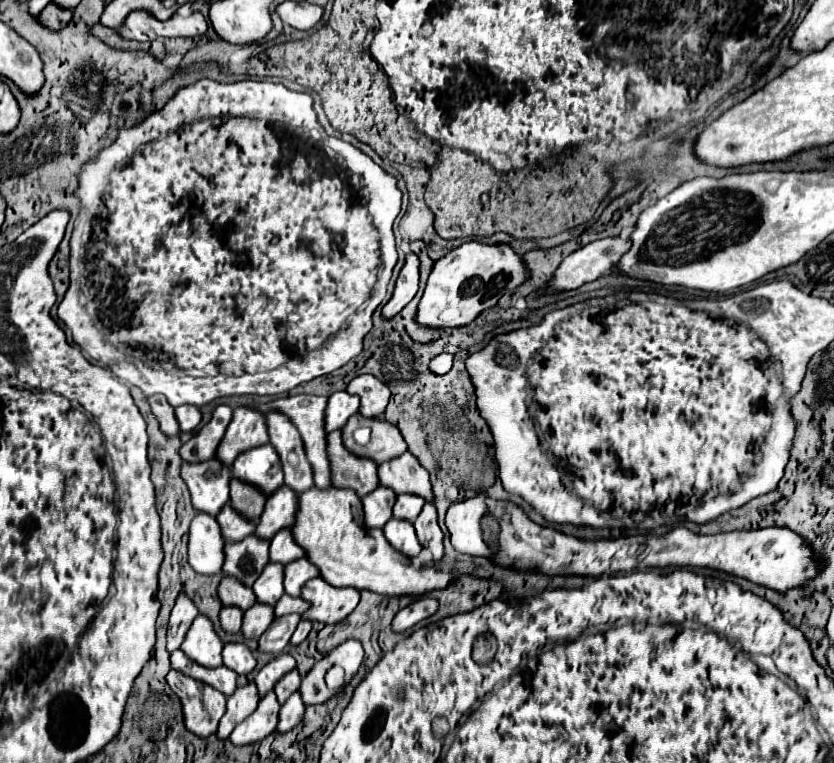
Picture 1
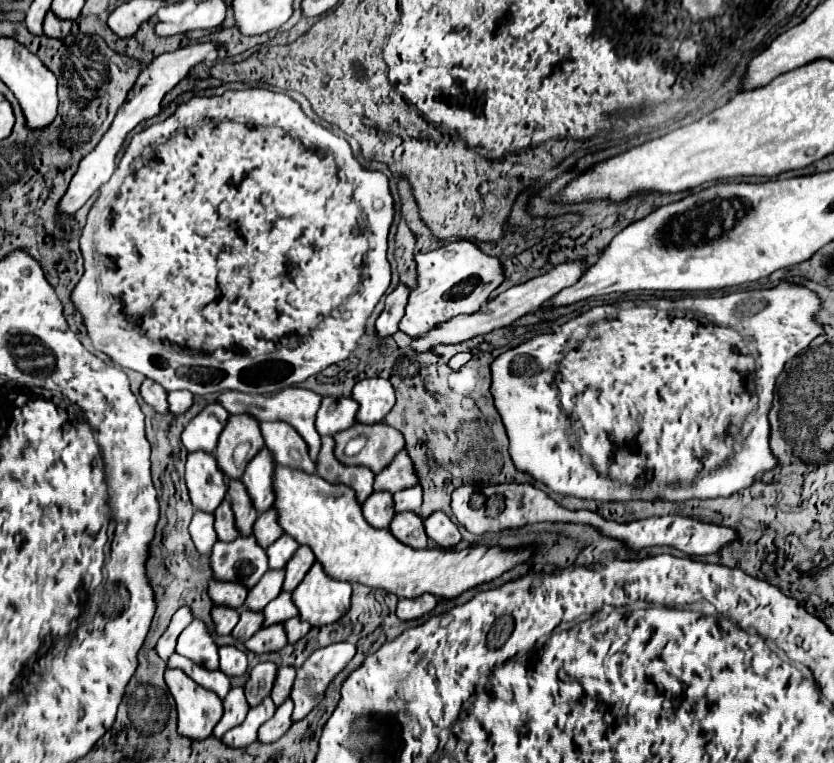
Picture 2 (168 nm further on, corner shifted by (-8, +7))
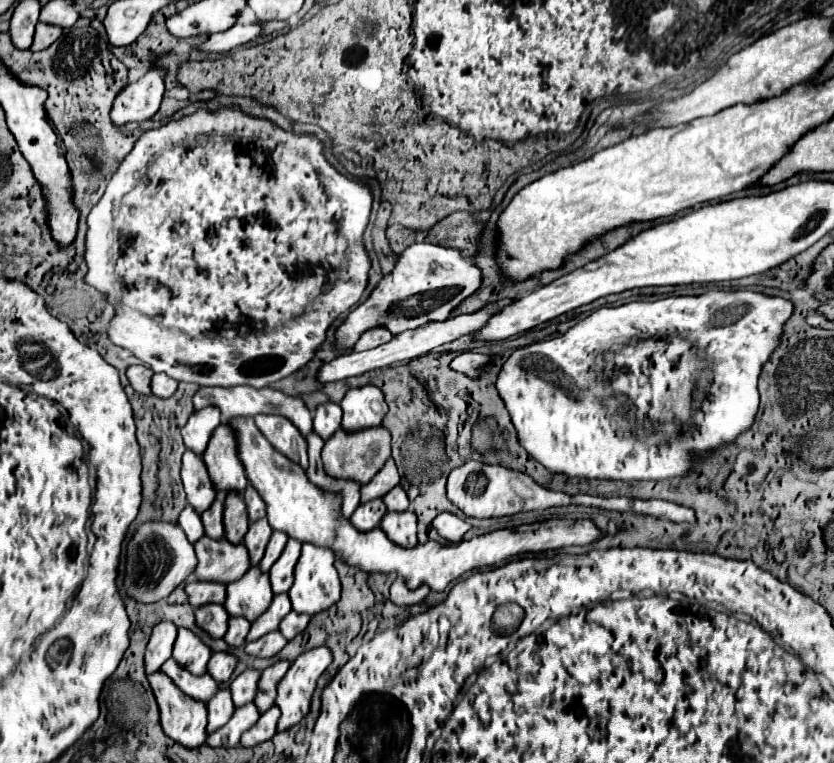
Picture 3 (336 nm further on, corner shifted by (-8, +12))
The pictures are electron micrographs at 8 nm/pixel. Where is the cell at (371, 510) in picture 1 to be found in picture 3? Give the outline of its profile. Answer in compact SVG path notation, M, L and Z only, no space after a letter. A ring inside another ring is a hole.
M374 499L374 501L368 501L368 503L362 503L358 505L358 509L352 513L350 521L356 529L360 531L368 531L368 529L374 529L382 517L386 515L386 505L382 499Z

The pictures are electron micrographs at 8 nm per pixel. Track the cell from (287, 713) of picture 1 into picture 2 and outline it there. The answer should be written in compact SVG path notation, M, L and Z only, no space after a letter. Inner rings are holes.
M286 700L284 704L280 704L276 708L274 716L264 726L260 726L260 730L258 730L258 742L274 742L280 736L284 736L284 732L292 726L290 714L292 714L292 702Z

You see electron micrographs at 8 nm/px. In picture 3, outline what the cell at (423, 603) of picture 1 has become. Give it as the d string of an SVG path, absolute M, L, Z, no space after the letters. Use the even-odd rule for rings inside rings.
M396 579L390 587L390 599L394 605L400 605L400 607L410 607L410 605L418 605L426 599L426 595L430 593L430 589L426 585L410 591L402 579Z

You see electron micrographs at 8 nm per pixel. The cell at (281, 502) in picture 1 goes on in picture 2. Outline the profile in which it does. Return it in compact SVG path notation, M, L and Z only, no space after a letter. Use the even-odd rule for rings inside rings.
M266 510L264 514L260 514L254 522L254 538L262 548L268 548L272 542L276 542L282 536L282 528L278 526L276 518L274 518L274 510Z

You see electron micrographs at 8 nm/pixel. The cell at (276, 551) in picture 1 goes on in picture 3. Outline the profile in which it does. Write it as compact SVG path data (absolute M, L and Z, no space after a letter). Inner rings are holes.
M278 531L272 533L270 543L266 547L266 553L264 553L264 557L262 557L260 565L258 565L262 571L270 571L270 565L274 565L274 561L278 561L278 557L282 555L286 541L288 541L286 533L278 533Z

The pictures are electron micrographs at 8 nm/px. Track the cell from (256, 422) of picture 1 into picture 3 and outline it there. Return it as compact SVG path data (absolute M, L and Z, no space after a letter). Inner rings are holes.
M222 423L216 427L202 459L218 491L236 489L242 493L246 489L248 481L242 461L238 461L238 447L234 445L234 429L230 425Z

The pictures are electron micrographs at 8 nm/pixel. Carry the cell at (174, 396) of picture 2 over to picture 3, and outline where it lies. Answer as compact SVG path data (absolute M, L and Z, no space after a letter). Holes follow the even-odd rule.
M156 373L156 375L152 377L152 393L154 393L156 397L162 397L162 399L172 397L172 395L176 393L176 389L178 389L178 381L170 379L168 375Z

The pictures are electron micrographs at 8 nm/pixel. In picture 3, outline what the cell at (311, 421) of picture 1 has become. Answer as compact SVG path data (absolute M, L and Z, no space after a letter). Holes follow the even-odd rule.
M236 385L236 387L200 387L198 393L194 395L194 407L202 409L208 405L216 405L222 413L222 419L230 419L230 417L256 417L258 413L274 413L274 415L284 415L286 419L290 419L298 431L302 433L302 437L308 437L308 433L312 431L312 411L306 407L306 403L300 397L292 397L286 395L282 391L264 387L264 389L254 389L254 387L246 387L246 385Z

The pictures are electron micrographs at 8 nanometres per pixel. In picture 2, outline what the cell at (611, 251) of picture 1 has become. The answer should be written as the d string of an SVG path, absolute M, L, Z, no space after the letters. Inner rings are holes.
M584 262L560 264L560 266L556 266L554 270L550 270L548 274L542 274L542 276L538 276L538 278L534 278L534 280L530 280L530 282L524 282L522 286L514 286L514 288L506 290L504 294L496 296L494 300L482 304L480 310L474 312L474 314L456 316L456 318L452 318L452 320L448 320L448 322L438 324L438 326L432 328L430 332L418 336L418 338L410 344L410 348L412 348L414 352L418 352L418 354L424 354L424 352L436 348L438 344L444 344L444 346L448 346L448 344L460 344L460 342L472 340L474 336L488 334L488 332L492 332L492 330L510 326L514 320L518 320L518 318L522 318L522 316L526 316L526 314L530 314L530 312L536 312L546 300L550 300L554 294L558 294L558 292L564 290L566 286L572 286L572 284L582 276L582 272L584 272Z

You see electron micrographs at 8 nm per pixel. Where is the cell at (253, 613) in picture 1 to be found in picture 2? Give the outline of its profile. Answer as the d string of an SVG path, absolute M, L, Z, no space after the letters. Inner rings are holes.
M240 610L240 620L232 630L232 636L240 642L246 642L254 632L262 628L262 614L252 610Z

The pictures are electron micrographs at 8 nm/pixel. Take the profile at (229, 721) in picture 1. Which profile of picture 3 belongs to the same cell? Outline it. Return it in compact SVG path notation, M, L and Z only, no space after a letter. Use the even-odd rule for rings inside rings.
M220 689L210 701L208 701L208 733L214 733L216 729L220 729L222 725L226 725L226 721L230 721L230 717L234 715L234 703L230 697L230 689Z

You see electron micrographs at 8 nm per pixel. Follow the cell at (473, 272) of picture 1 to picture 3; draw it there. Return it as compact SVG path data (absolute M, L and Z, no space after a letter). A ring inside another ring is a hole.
M414 243L398 259L394 271L386 275L372 295L358 305L336 333L338 351L354 347L358 337L376 325L388 327L392 335L416 329L428 321L444 321L450 313L482 285L480 267L462 255L460 249L432 243Z

